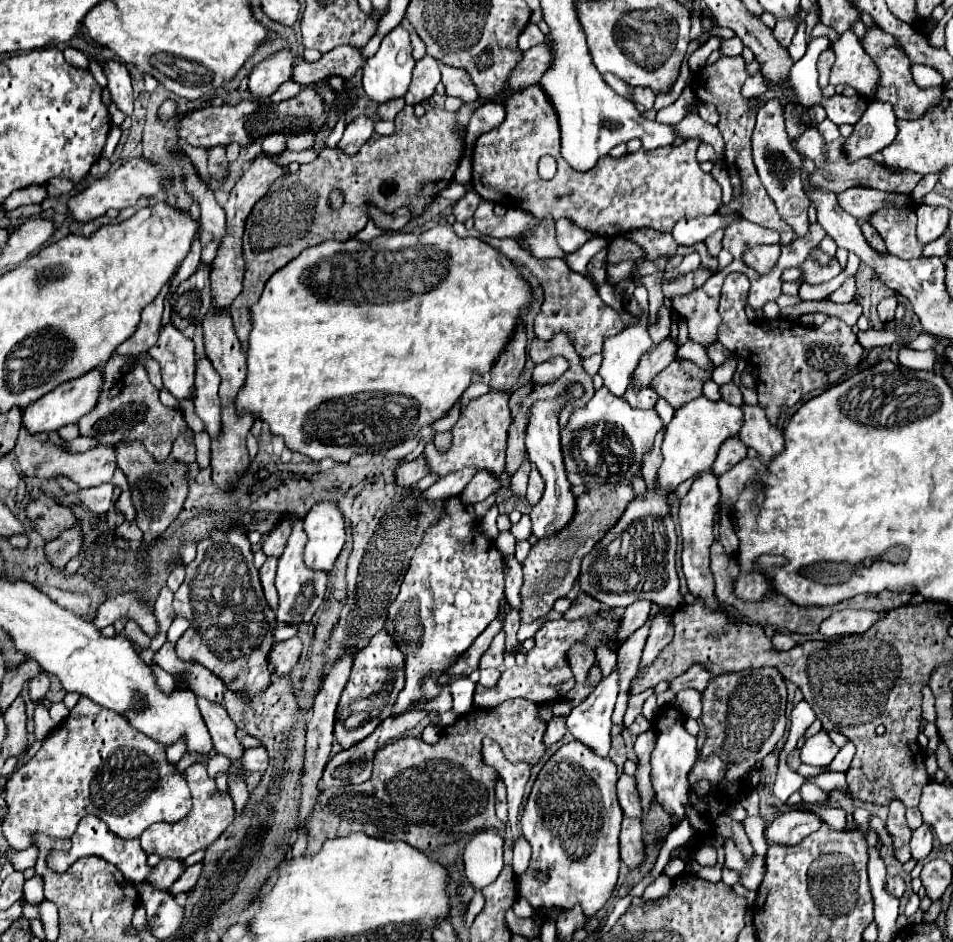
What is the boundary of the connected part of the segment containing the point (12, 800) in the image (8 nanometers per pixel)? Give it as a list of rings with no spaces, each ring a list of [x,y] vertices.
[[[80,697],[68,719],[48,735],[40,751],[14,771],[6,783],[4,799],[8,805],[8,815],[2,821],[2,833],[12,849],[30,847],[34,843],[34,835],[40,833],[68,839],[76,831],[80,819],[86,815],[100,817],[108,829],[120,837],[140,837],[142,831],[152,823],[180,821],[192,807],[186,775],[168,761],[166,745],[150,741],[150,737],[130,727],[126,717],[114,713],[112,709],[102,709],[102,705],[94,705],[94,701],[88,697]]]

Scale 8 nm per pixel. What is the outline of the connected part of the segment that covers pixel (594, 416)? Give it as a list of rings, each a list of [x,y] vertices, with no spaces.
[[[598,389],[594,393],[594,397],[588,401],[588,405],[584,409],[576,409],[570,417],[570,423],[566,429],[562,429],[562,455],[564,455],[564,465],[566,471],[570,473],[580,473],[578,463],[572,455],[572,447],[574,445],[574,433],[594,427],[598,423],[604,423],[604,441],[602,441],[602,453],[604,453],[604,463],[602,467],[596,467],[592,473],[582,473],[584,481],[592,487],[592,485],[604,485],[604,483],[618,483],[618,481],[632,481],[634,477],[640,475],[642,469],[642,461],[644,455],[652,449],[652,441],[656,437],[658,431],[662,431],[664,423],[658,417],[658,413],[654,409],[632,409],[622,397],[614,397],[608,393],[608,389]]]

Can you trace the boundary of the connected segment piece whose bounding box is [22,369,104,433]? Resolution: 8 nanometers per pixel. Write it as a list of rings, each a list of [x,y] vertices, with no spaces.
[[[92,369],[90,373],[86,373],[86,377],[78,377],[78,381],[68,381],[66,385],[58,385],[58,389],[52,389],[50,393],[46,393],[46,397],[42,397],[42,401],[36,401],[34,405],[24,409],[22,421],[28,429],[28,433],[56,431],[64,425],[76,423],[80,417],[90,413],[90,409],[94,409],[94,405],[98,403],[98,395],[102,393],[102,385],[104,385],[102,369]]]

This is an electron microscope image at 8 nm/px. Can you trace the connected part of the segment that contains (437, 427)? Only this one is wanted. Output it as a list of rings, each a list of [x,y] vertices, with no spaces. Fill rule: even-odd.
[[[458,403],[450,409],[450,413],[446,415],[446,417],[442,417],[442,419],[438,419],[432,427],[434,427],[434,431],[436,433],[442,433],[442,431],[450,431],[452,427],[454,427],[454,423],[458,421],[458,417],[460,417],[460,407],[458,407]]]

